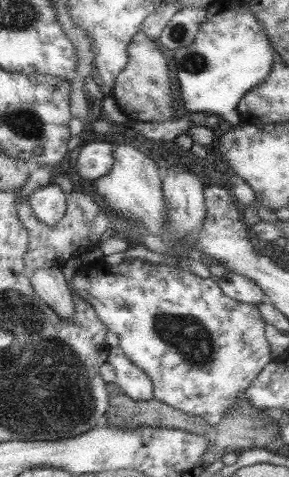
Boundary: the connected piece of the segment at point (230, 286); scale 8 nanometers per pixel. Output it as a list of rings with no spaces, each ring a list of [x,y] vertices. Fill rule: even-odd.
[[[224,271],[216,279],[216,283],[226,297],[236,299],[240,303],[260,305],[262,299],[264,299],[264,291],[254,281],[248,281],[246,277],[240,277],[240,275],[234,275],[232,271]]]

